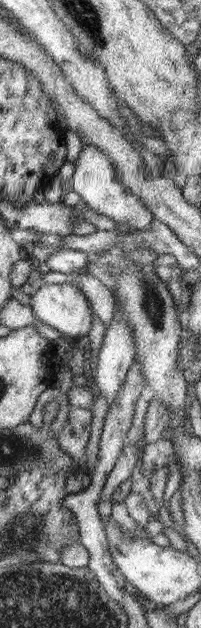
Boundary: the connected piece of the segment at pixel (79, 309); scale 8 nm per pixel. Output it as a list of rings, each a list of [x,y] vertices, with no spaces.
[[[74,283],[44,284],[31,295],[29,306],[38,321],[75,340],[88,335],[93,309],[87,297]]]

